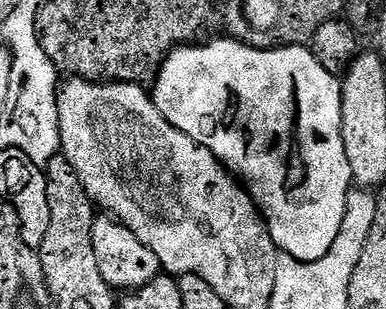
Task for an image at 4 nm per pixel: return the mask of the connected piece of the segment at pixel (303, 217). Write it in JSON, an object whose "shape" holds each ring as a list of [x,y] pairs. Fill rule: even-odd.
{"shape":[[[216,38],[209,46],[189,44],[173,50],[154,79],[156,90],[151,91],[152,103],[158,108],[158,112],[162,112],[162,116],[166,116],[166,120],[170,120],[170,124],[174,124],[174,128],[186,132],[190,140],[206,147],[239,179],[244,189],[256,202],[256,207],[264,215],[264,223],[268,226],[277,250],[287,257],[298,259],[299,262],[322,260],[322,256],[326,256],[330,248],[336,245],[338,228],[342,228],[342,216],[346,212],[348,192],[354,186],[350,160],[346,156],[346,144],[344,143],[344,92],[341,79],[335,74],[326,72],[326,68],[318,64],[318,60],[307,45],[291,44],[260,50],[257,46],[245,44],[233,38]]]}

